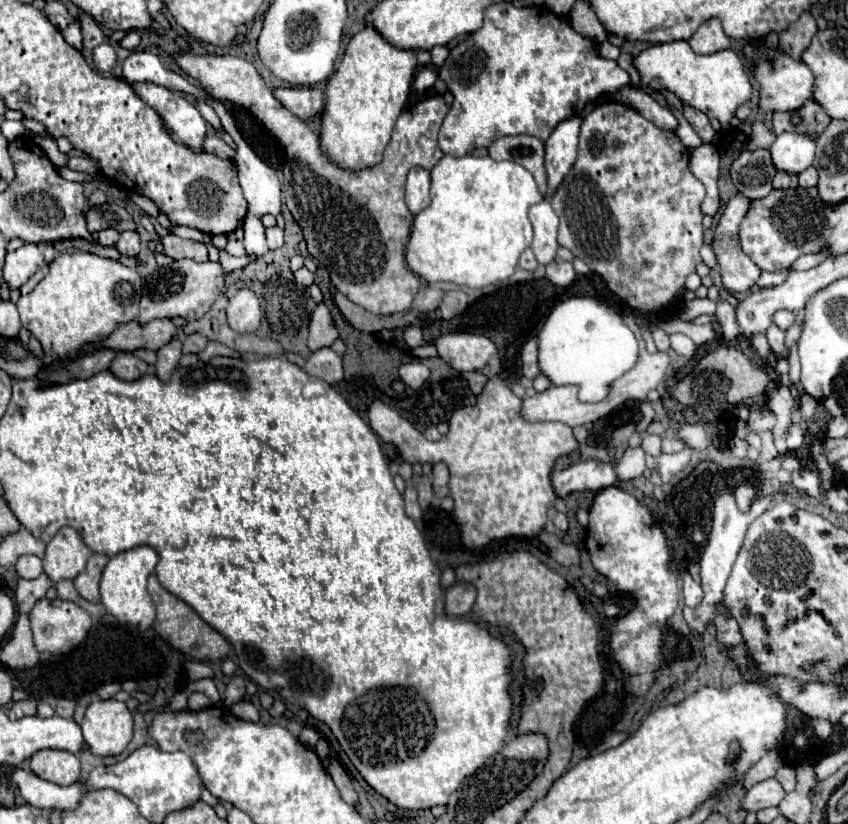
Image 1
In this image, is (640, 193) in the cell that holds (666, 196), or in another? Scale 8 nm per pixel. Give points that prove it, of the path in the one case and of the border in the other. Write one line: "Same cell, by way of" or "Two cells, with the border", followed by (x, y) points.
Same cell, by way of (652, 201)

